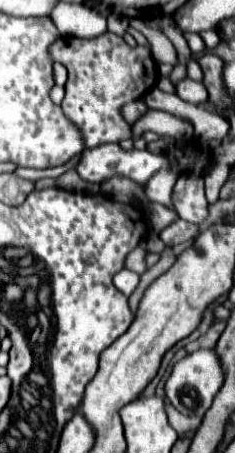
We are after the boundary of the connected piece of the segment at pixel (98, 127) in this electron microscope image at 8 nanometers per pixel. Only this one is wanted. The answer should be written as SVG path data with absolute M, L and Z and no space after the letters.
M108 32L108 36L102 34L102 36L96 36L96 38L90 38L90 40L60 38L52 46L50 54L56 62L62 62L68 68L68 82L64 86L65 96L60 106L64 116L70 122L74 122L74 126L80 130L82 140L84 140L84 148L96 148L96 146L106 144L106 142L116 142L118 144L120 140L130 138L132 132L130 132L130 124L122 116L122 106L142 98L158 82L158 66L156 66L156 60L152 58L150 46L130 48L124 42L122 36L116 36L116 34Z

